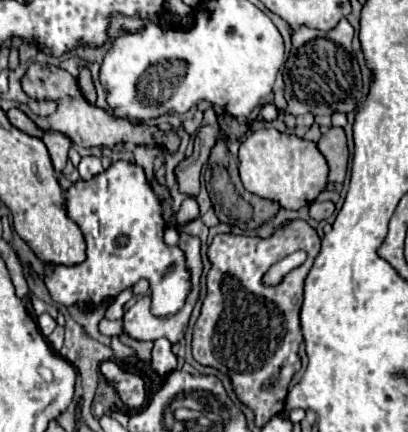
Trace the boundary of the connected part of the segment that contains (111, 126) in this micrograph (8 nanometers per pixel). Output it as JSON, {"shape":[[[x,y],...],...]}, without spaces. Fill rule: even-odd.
{"shape":[[[54,68],[52,72],[48,72],[46,88],[50,90],[48,98],[58,100],[58,108],[56,108],[54,114],[46,116],[46,118],[34,118],[34,114],[30,112],[28,106],[24,106],[24,104],[20,106],[36,122],[36,126],[40,130],[44,130],[44,132],[48,132],[48,130],[60,132],[60,134],[68,136],[78,146],[108,146],[108,148],[112,148],[118,142],[134,142],[134,144],[162,144],[162,146],[170,148],[172,152],[176,150],[178,140],[170,138],[170,134],[164,134],[164,132],[160,132],[156,128],[140,128],[140,124],[126,124],[126,120],[116,118],[114,114],[98,108],[96,104],[90,104],[84,98],[84,94],[80,92],[78,80],[74,76],[70,76],[66,70]]]}

